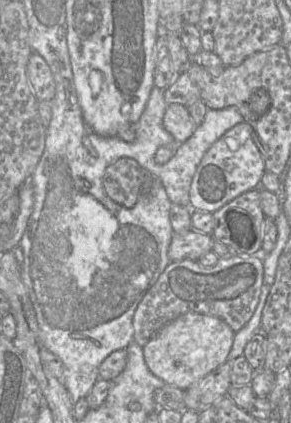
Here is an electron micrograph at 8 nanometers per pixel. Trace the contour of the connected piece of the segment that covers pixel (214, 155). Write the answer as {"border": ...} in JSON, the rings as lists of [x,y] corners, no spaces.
{"border":[[[245,121],[228,130],[204,154],[193,176],[189,191],[192,210],[214,213],[239,195],[261,187],[265,173],[263,157],[252,139],[252,128]]]}

